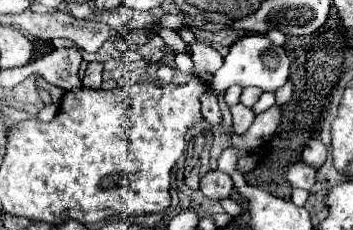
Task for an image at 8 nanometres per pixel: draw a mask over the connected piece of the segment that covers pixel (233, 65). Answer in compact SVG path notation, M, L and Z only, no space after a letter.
M265 34L245 36L229 48L223 66L215 72L213 90L215 94L219 94L227 90L231 84L239 84L239 86L259 86L267 92L277 92L289 78L289 64L291 62L287 58L287 52L281 46L275 46Z

